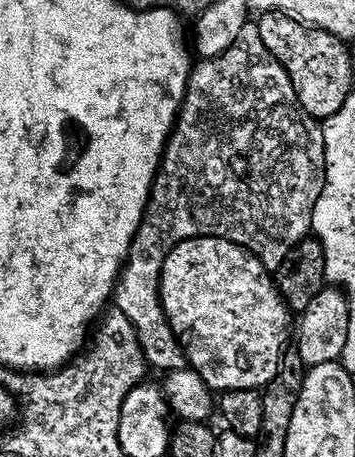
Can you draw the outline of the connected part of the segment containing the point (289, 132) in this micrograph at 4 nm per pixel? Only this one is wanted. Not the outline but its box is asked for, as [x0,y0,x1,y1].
[113,29,325,373]

